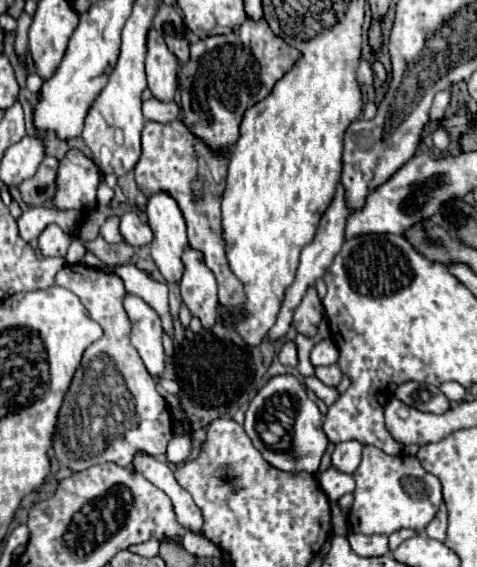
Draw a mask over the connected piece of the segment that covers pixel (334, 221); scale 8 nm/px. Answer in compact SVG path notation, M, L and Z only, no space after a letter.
M339 183L339 185L337 185L337 193L335 193L331 205L327 207L327 211L323 213L323 217L321 217L321 221L319 221L319 229L317 229L315 239L301 251L301 263L299 263L299 269L297 269L297 277L295 277L293 285L285 291L285 301L283 301L283 305L281 305L277 323L275 323L275 325L271 327L271 331L269 331L269 339L277 341L277 339L281 339L281 337L287 335L289 325L291 325L291 319L293 319L293 311L295 311L295 307L301 303L301 299L303 299L307 287L315 285L315 281L325 275L325 269L331 265L331 259L335 259L335 255L339 253L339 247L341 247L343 241L345 241L345 223L347 223L347 215L349 215L349 213L351 213L351 209L347 207L345 187Z

